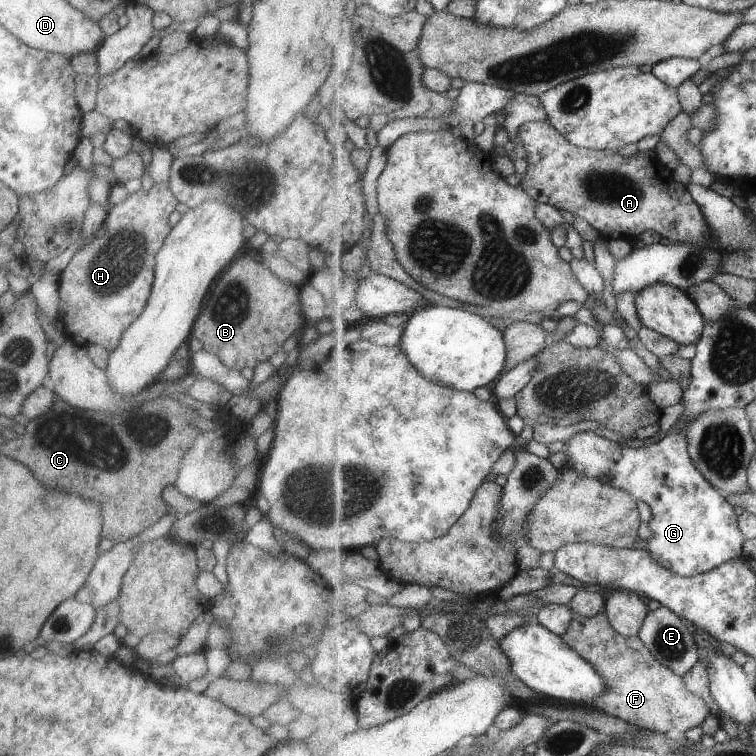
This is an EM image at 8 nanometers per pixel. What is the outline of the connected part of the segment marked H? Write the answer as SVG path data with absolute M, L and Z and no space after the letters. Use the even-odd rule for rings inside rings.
M168 182L153 183L145 192L141 188L129 193L125 200L107 208L104 232L85 243L58 276L58 320L63 323L63 334L75 345L98 345L111 353L119 343L129 324L141 315L149 299L154 274L154 259L170 232L168 217L178 201L169 189Z

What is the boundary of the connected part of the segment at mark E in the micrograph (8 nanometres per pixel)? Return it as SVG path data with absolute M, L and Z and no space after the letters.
M668 606L658 609L651 609L648 613L639 637L644 640L645 646L651 650L653 656L665 664L667 668L672 668L679 676L687 674L697 662L699 662L699 646L695 640L696 628L679 614L675 614Z

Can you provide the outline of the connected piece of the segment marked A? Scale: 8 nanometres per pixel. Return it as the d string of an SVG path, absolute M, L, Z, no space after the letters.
M549 121L523 122L523 124L519 125L517 134L520 137L520 141L527 154L527 168L521 178L521 185L529 194L531 194L531 196L533 196L533 198L535 198L535 200L537 200L537 202L543 202L561 210L567 210L567 212L570 212L575 217L588 221L588 223L607 240L615 240L615 238L633 240L638 239L644 232L656 231L663 241L671 242L673 244L709 244L709 242L711 242L711 226L709 226L709 221L705 218L706 214L703 212L701 205L697 204L697 201L693 198L687 185L685 186L681 184L681 182L677 182L677 180L673 178L673 170L661 163L655 150L649 150L649 152L638 151L638 154L635 154L635 156L624 157L618 154L618 150L593 150L581 148L575 144L571 144L568 137L563 136L563 134L561 134L561 132L559 132L559 130L557 130Z

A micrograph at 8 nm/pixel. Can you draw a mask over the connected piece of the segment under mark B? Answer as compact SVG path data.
M243 254L225 269L213 282L213 286L206 294L198 318L195 318L190 336L196 338L203 345L204 352L217 356L226 368L241 371L246 367L253 369L259 363L267 361L274 353L282 348L283 343L297 330L305 326L300 314L298 300L299 288L283 280L275 280L273 274L249 254Z

